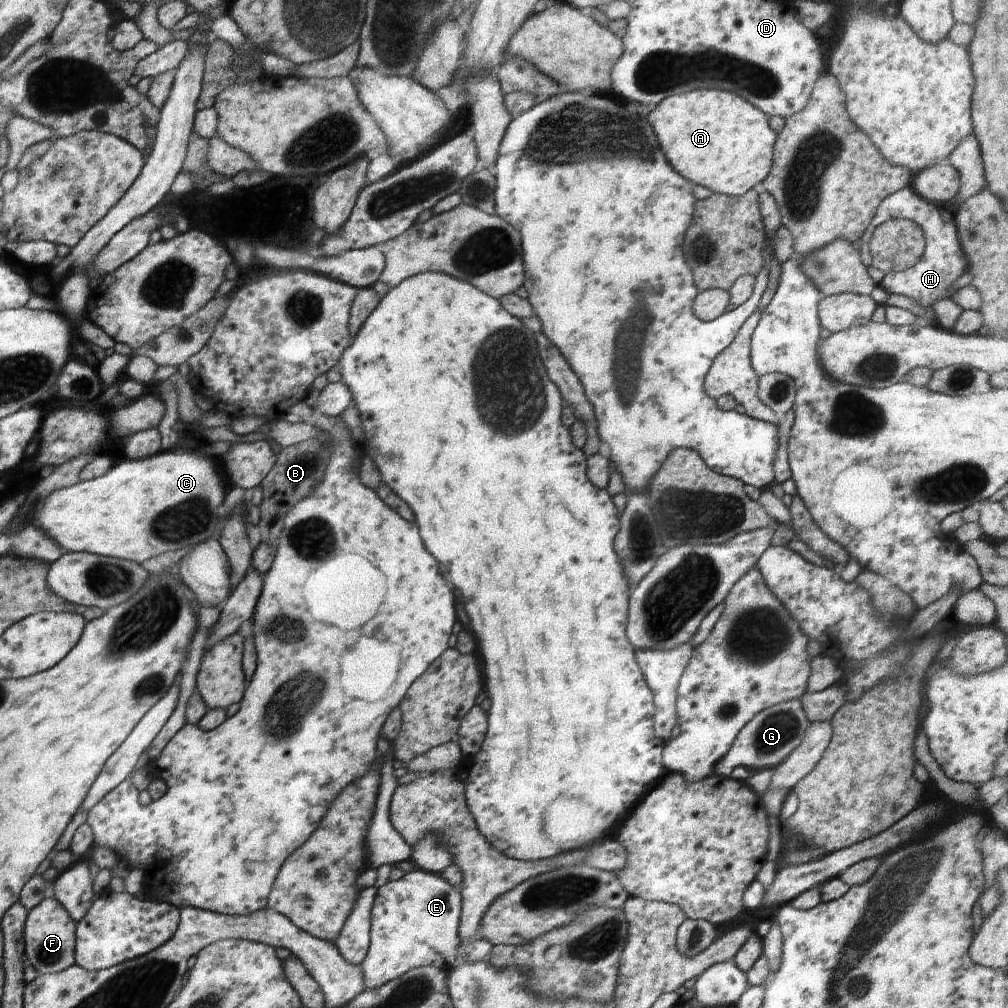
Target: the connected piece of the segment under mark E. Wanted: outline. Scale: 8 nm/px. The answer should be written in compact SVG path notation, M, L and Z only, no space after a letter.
M407 870L402 878L389 880L378 888L370 910L370 946L360 964L364 976L363 988L380 988L409 970L422 966L433 966L444 971L452 969L462 958L462 938L459 934L461 906L461 891L450 886L441 874L425 870Z

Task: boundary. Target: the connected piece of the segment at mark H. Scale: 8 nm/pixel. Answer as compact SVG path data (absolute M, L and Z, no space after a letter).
M912 186L904 187L880 202L874 218L872 218L868 228L862 234L857 247L864 266L870 267L872 264L869 242L874 229L891 218L910 219L920 226L924 233L925 248L922 258L914 266L905 271L885 274L880 286L889 294L902 295L910 298L910 300L914 300L928 314L934 314L932 304L936 300L942 300L942 298L954 298L954 294L960 289L954 290L951 289L951 286L968 270L968 260L966 260L966 256L962 252L962 246L960 246L957 226L954 220L945 222L940 216L938 206L916 194Z

